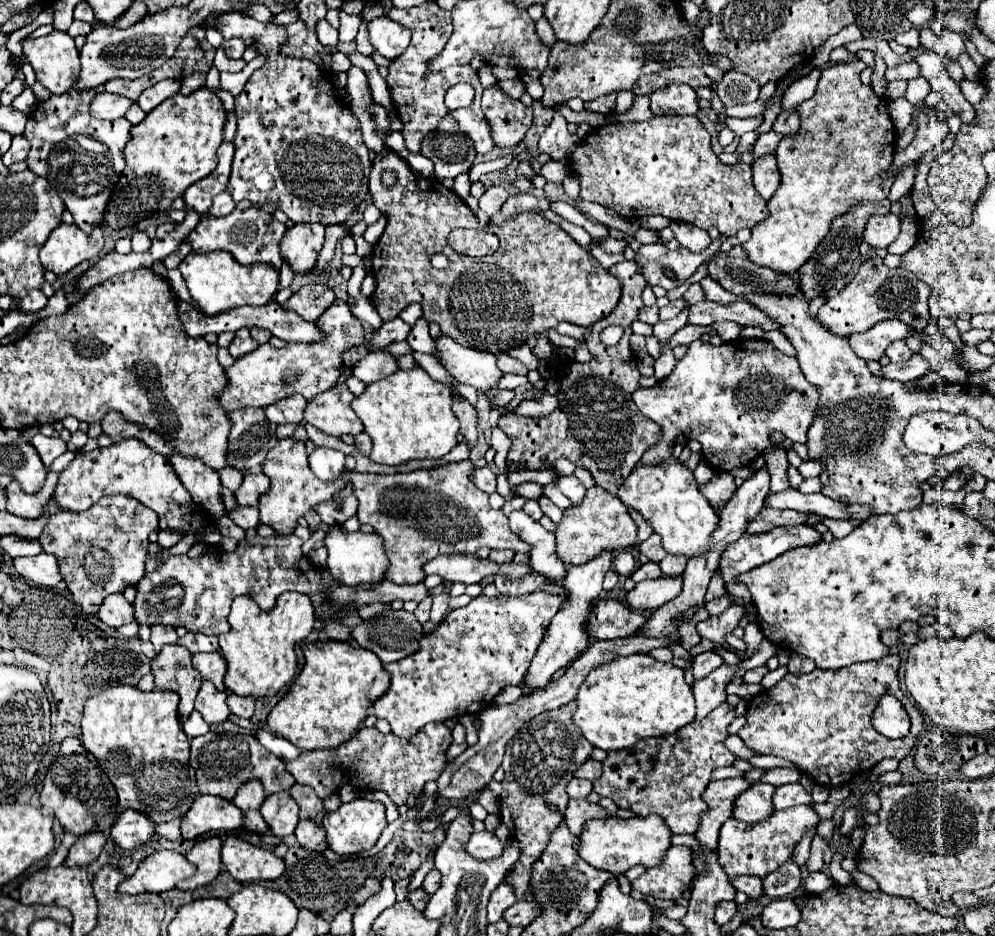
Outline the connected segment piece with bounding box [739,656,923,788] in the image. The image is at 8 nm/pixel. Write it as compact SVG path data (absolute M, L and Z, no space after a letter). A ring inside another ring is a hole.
M885 656L877 662L861 662L855 666L847 666L843 670L815 668L809 674L787 674L771 690L767 690L767 692L763 690L755 698L751 698L747 714L745 714L747 724L745 724L745 728L739 730L739 738L751 750L755 750L759 754L773 754L773 756L781 756L781 758L795 762L805 774L809 774L821 786L827 786L827 788L847 786L849 780L871 770L883 758L895 756L895 758L903 760L909 754L909 750L913 748L915 738L923 730L923 718L921 718L919 710L899 690L897 670L899 670L899 656ZM885 694L895 696L905 706L905 710L911 718L911 732L905 738L899 738L899 740L885 738L871 724L871 714L875 712L881 696L885 696Z

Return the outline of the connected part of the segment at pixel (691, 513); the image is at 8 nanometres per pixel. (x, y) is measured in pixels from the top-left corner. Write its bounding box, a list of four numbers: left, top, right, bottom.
[617,458,719,558]

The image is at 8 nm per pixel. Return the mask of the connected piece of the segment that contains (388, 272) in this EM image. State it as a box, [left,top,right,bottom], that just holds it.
[369,148,621,354]

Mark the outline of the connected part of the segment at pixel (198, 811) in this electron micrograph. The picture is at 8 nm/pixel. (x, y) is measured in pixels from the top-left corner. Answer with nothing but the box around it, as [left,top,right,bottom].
[181,796,243,840]

